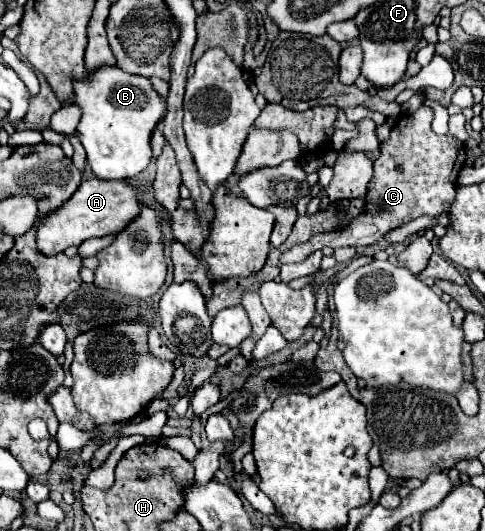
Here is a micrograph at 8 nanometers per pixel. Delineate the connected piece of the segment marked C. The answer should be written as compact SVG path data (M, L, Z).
M423 105L417 113L407 115L401 113L391 135L381 143L381 155L373 163L375 173L369 181L369 191L365 195L367 213L357 217L347 225L347 229L337 233L319 233L311 237L307 243L293 245L285 251L279 261L281 263L299 263L305 261L313 251L323 247L365 247L379 241L387 231L397 229L421 215L441 215L451 209L457 175L463 169L465 161L465 145L453 135L435 135L431 129L433 109Z

